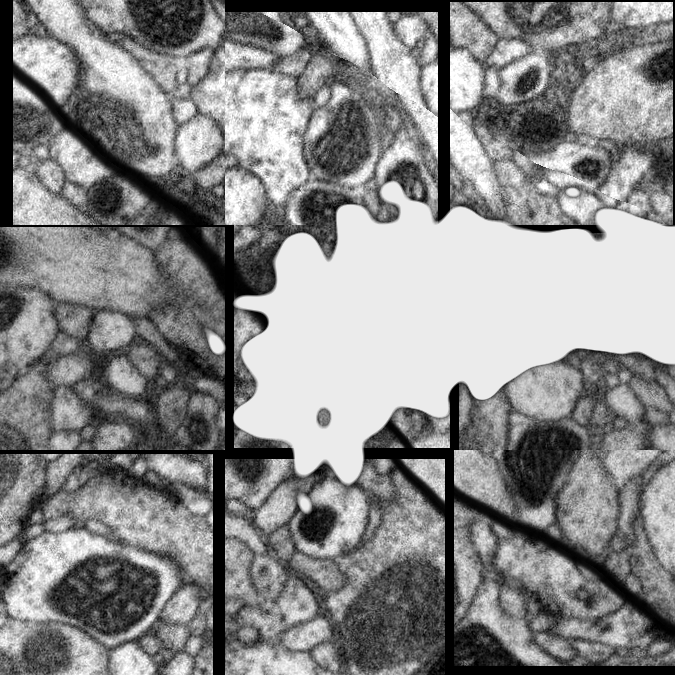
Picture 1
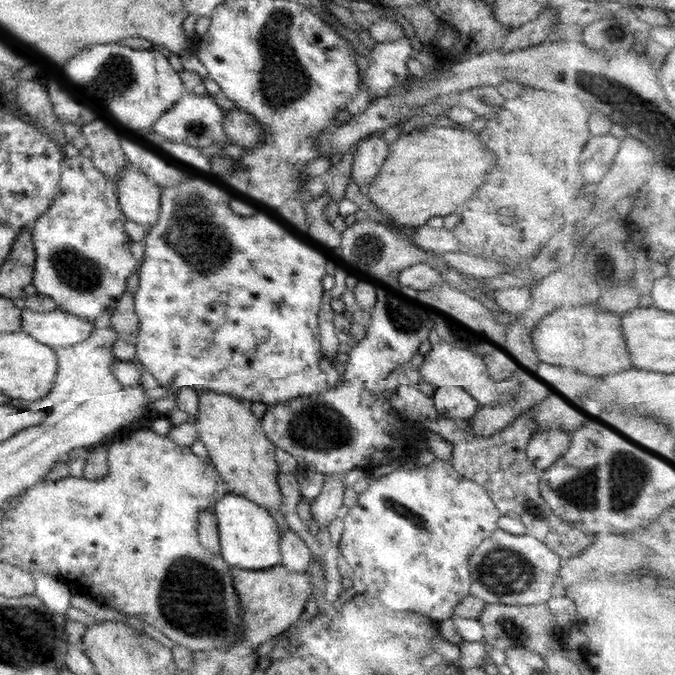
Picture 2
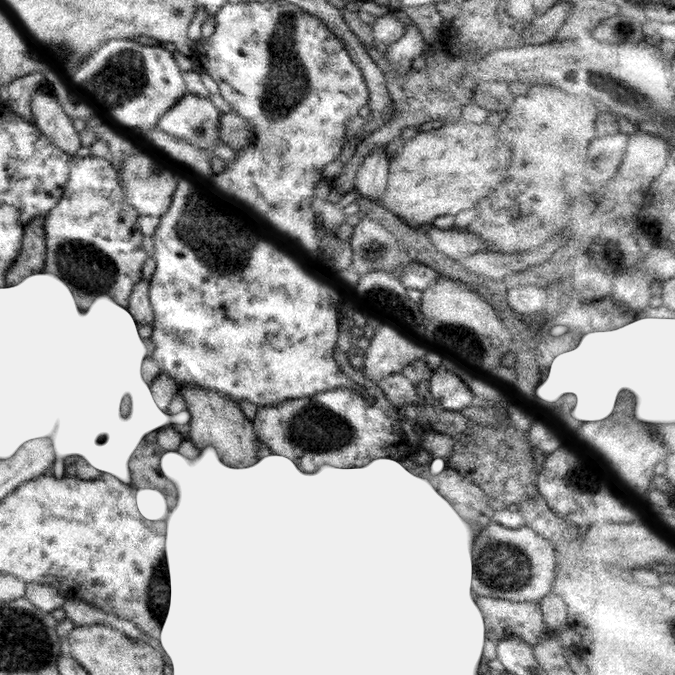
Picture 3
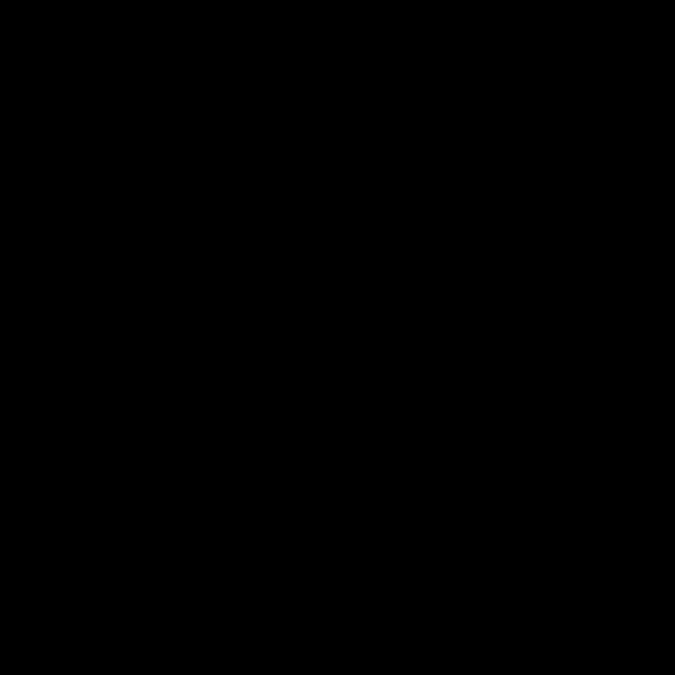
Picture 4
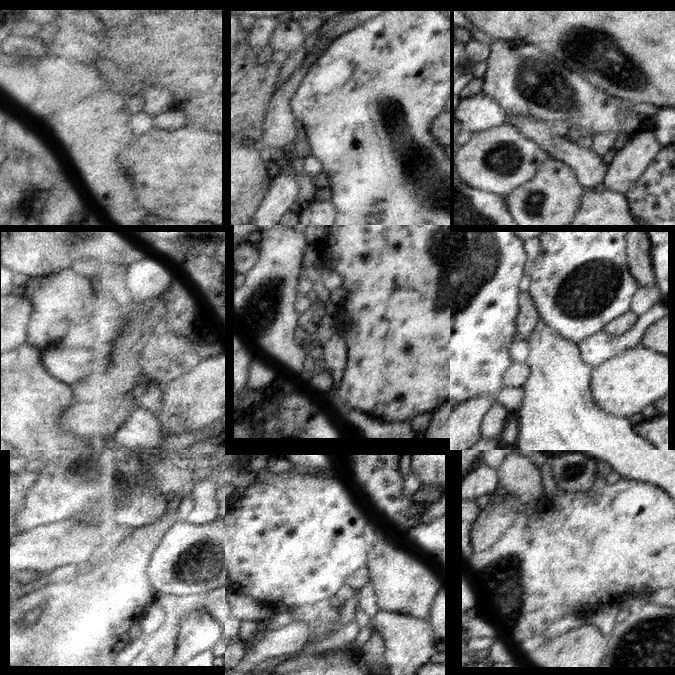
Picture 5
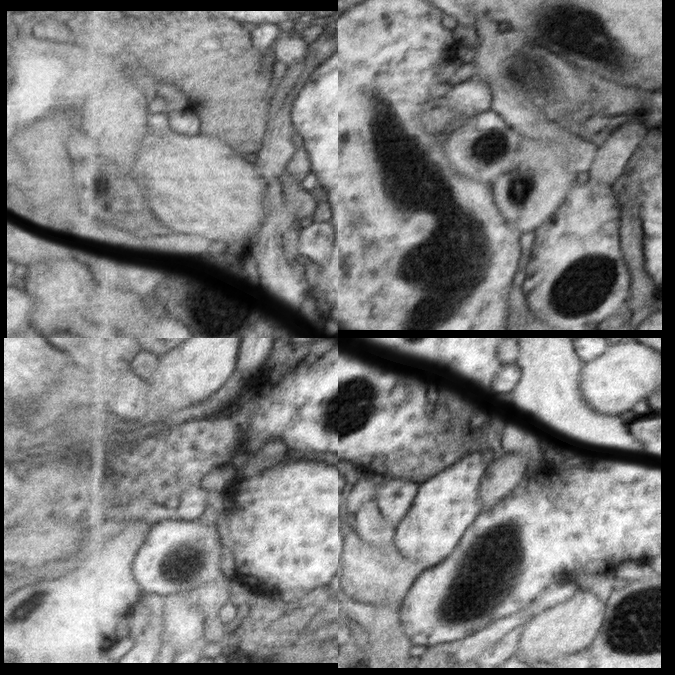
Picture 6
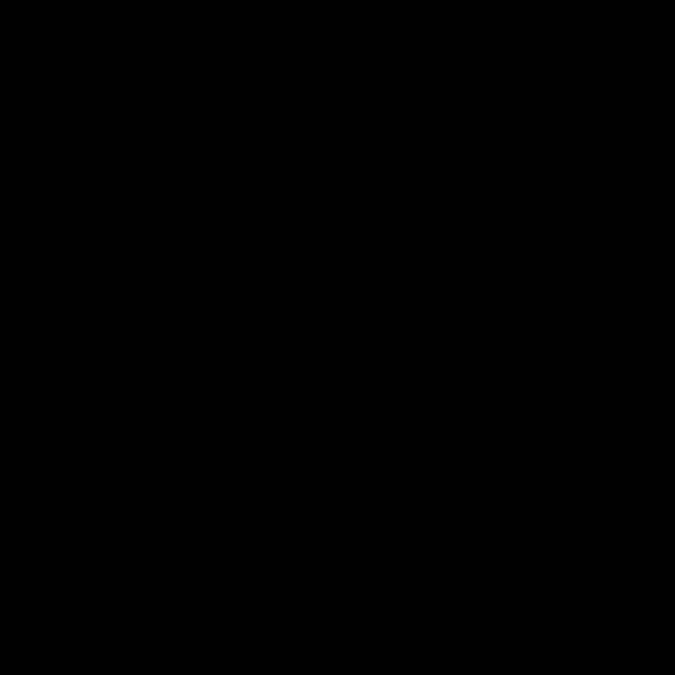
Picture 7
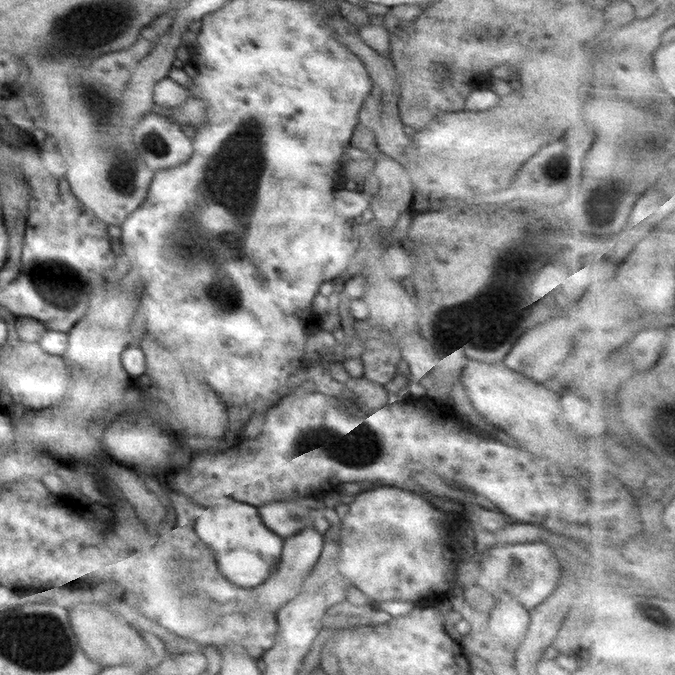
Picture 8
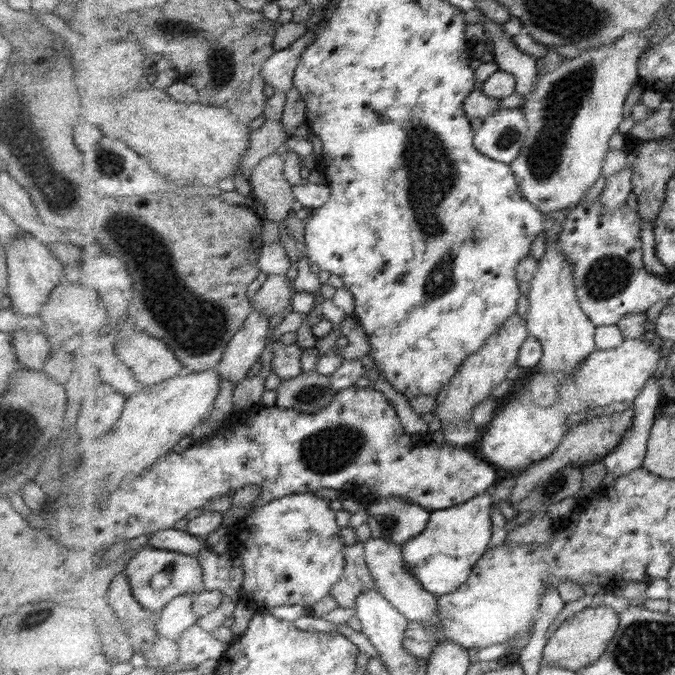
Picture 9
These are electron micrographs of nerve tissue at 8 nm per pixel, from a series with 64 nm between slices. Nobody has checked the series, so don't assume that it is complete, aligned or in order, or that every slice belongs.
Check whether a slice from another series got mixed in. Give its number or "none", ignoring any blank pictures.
1

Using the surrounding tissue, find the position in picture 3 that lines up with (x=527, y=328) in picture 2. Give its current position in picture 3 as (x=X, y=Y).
(x=532, y=332)

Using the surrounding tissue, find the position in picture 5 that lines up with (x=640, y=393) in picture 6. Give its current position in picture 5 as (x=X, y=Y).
(x=646, y=396)

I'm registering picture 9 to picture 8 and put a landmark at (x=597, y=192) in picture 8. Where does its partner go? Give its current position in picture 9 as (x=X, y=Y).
(x=66, y=186)

